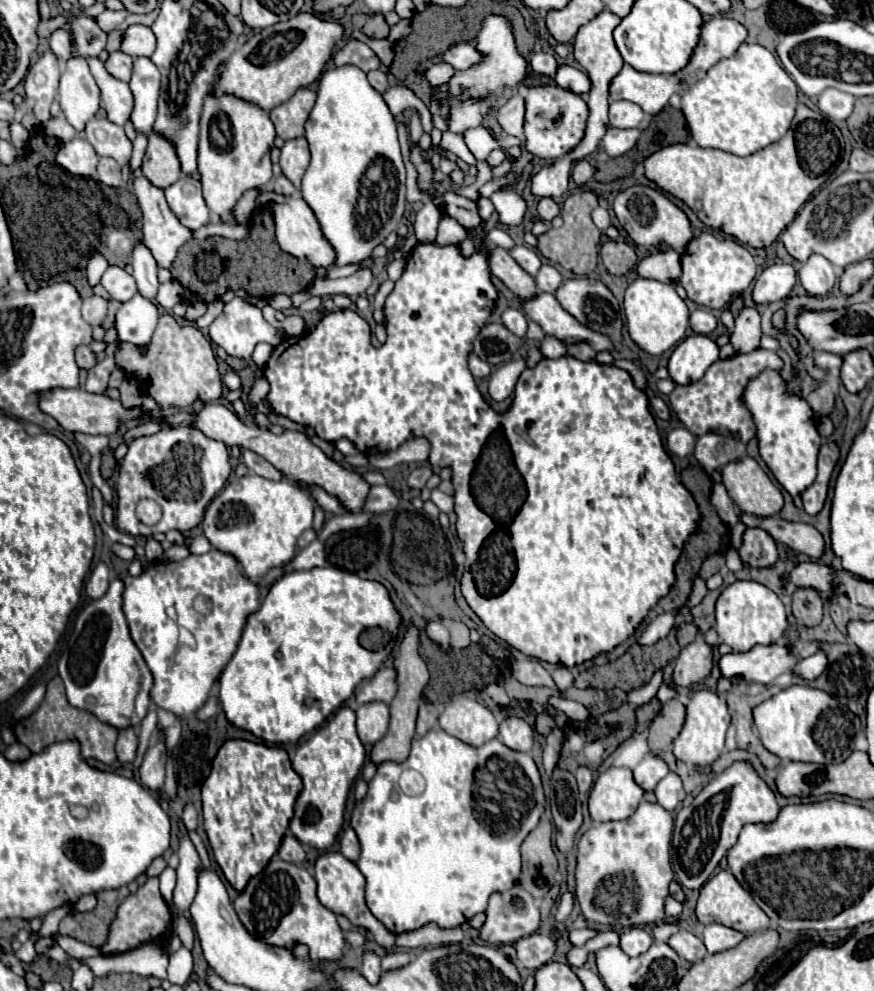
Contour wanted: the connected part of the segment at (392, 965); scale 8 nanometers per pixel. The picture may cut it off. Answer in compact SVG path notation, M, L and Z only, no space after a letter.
M389 953L381 959L381 969L387 973L387 971L395 971L395 969L401 969L405 967L407 963L411 961L411 955L409 953Z

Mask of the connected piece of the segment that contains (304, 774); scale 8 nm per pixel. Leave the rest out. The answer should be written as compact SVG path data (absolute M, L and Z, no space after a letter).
M341 707L323 727L319 727L303 745L297 747L293 769L303 779L303 791L295 801L295 815L289 823L293 835L315 849L325 851L333 845L341 825L349 787L365 761L365 747L357 737L355 711Z

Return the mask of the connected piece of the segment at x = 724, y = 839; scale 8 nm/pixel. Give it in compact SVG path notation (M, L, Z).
M733 763L727 771L717 775L689 807L675 815L675 829L671 841L671 863L675 879L687 889L701 889L719 861L735 845L741 827L749 823L773 823L779 815L773 791L759 779L759 775L745 763Z

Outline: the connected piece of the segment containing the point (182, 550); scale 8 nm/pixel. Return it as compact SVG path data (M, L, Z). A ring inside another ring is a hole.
M173 545L170 549L165 550L164 555L167 561L180 561L190 554L189 549L185 546Z

